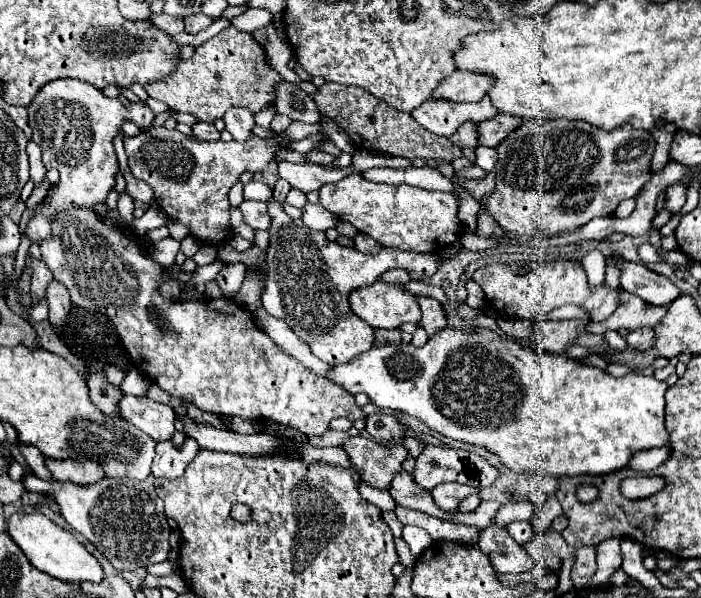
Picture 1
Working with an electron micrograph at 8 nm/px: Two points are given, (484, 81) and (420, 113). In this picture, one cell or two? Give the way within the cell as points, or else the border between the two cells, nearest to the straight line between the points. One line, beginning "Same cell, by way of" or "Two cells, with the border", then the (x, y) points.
Two cells, with the border (430, 98), (453, 101), (454, 103), (471, 103), (479, 101), (480, 99), (483, 99), (486, 96)

